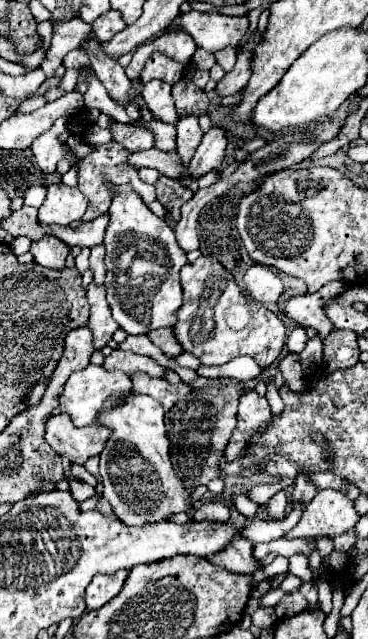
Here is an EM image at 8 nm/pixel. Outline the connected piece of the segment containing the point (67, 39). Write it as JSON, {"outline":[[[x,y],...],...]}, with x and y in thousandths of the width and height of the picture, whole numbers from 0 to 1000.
{"outline":[[[217,28],[136,31],[136,34],[141,34],[141,66],[136,66],[136,75],[125,78],[125,91],[109,100],[109,106],[125,113],[130,122],[147,119],[168,91],[190,78],[212,75],[239,56],[255,56],[250,41],[223,34]]]}

